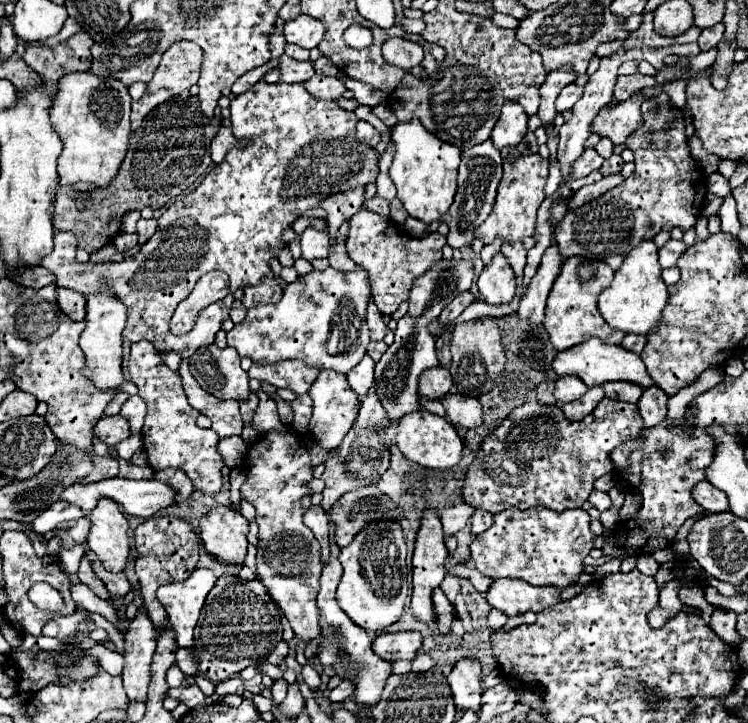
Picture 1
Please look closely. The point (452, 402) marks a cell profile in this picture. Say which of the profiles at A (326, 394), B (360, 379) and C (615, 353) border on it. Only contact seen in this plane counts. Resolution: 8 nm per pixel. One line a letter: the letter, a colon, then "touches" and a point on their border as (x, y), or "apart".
A: apart
B: apart
C: apart

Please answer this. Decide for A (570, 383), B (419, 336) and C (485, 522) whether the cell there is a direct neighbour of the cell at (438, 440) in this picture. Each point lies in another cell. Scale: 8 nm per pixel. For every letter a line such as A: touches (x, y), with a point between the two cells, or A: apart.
A: apart
B: touches (407, 412)
C: apart

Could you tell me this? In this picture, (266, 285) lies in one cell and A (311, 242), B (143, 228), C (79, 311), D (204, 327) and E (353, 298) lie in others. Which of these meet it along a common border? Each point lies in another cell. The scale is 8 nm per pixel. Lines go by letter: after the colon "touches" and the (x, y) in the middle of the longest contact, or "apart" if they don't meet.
A: apart
B: apart
C: apart
D: touches (258, 281)
E: touches (268, 302)

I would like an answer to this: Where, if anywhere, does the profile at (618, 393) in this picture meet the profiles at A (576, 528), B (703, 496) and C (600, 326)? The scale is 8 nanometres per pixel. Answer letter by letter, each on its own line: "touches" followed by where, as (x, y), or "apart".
A: apart
B: apart
C: apart

